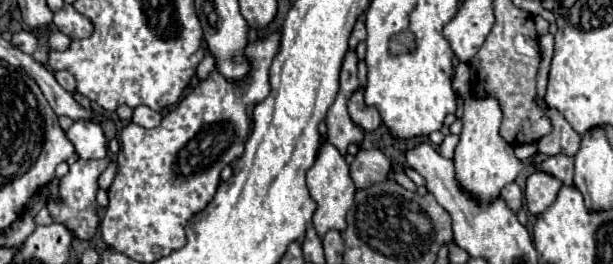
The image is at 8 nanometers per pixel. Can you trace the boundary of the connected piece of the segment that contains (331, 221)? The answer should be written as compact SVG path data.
M324 142L320 146L320 152L318 152L314 166L306 172L306 186L308 186L312 200L316 202L316 210L312 216L312 224L314 224L316 232L320 236L324 236L328 230L340 230L342 232L346 228L346 212L352 206L356 186L350 178L350 170L348 170L344 156L340 154L340 150L336 146L332 146L328 142Z

